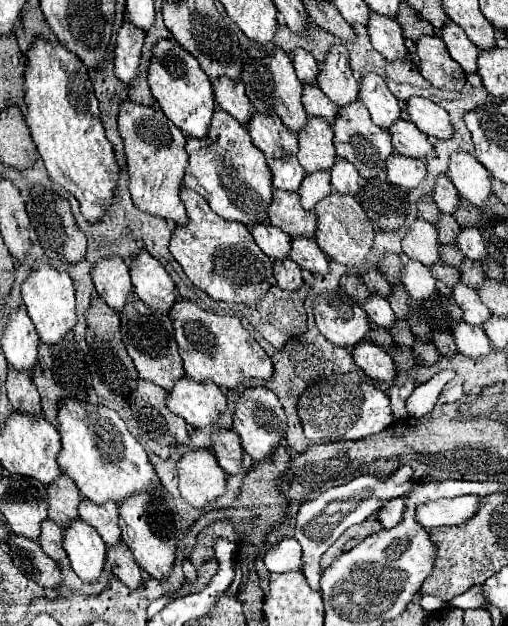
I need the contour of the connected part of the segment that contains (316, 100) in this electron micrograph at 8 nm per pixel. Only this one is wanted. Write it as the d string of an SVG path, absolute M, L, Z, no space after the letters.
M304 85L302 105L310 115L324 117L326 121L334 121L334 115L338 115L338 105L326 99L326 95L322 95L318 85Z

